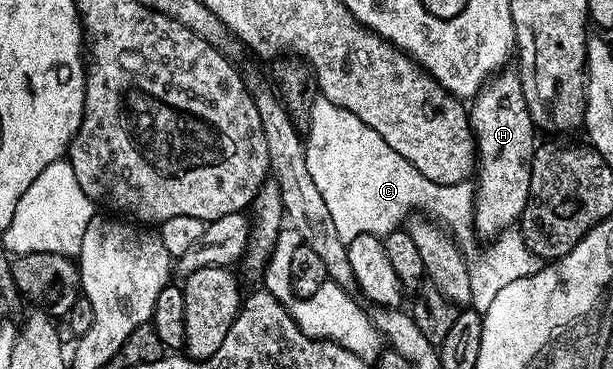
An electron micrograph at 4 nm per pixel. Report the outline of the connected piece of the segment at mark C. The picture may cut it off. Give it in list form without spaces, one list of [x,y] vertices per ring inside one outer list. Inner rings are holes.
[[[322,96],[316,97],[312,101],[311,123],[306,131],[305,145],[306,166],[312,182],[321,193],[322,200],[326,200],[326,208],[330,208],[330,216],[334,219],[334,228],[338,228],[338,236],[342,236],[344,243],[354,240],[354,236],[359,234],[383,236],[391,230],[399,230],[413,212],[431,216],[437,223],[443,224],[461,247],[467,248],[474,242],[472,206],[476,203],[476,191],[473,183],[465,180],[458,184],[434,184],[434,180],[426,180],[426,176],[422,176],[410,160],[398,156],[398,152],[394,152],[394,148],[390,148],[390,144],[386,144],[374,128],[362,124],[354,112],[346,112],[346,108],[338,108],[338,104]]]

